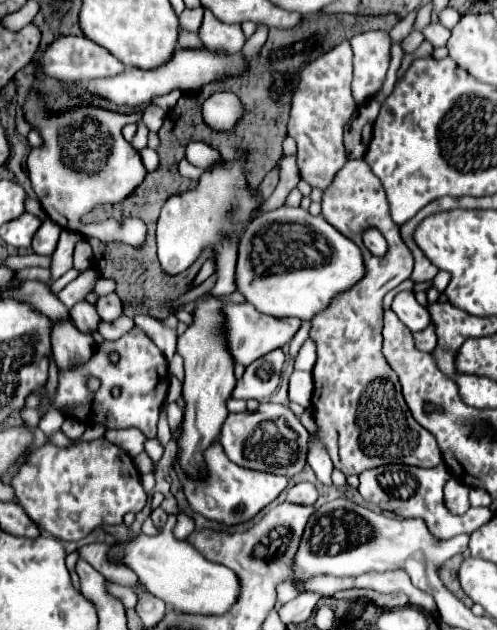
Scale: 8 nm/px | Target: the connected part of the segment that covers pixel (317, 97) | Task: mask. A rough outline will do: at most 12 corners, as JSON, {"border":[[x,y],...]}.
{"border":[[344,41],[306,65],[288,135],[300,177],[326,189],[348,161],[356,103]]}

